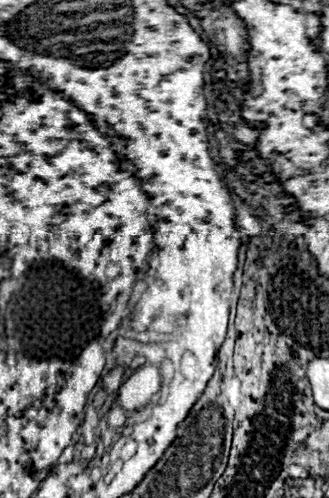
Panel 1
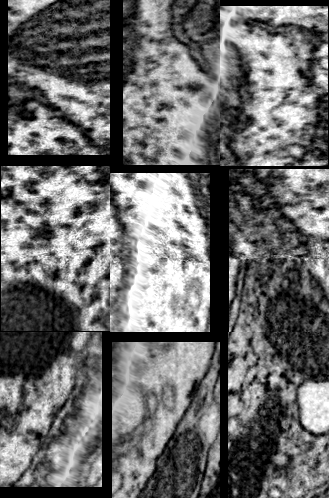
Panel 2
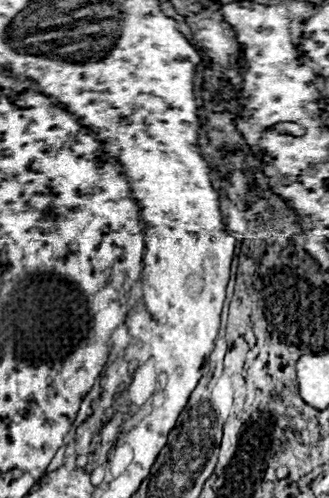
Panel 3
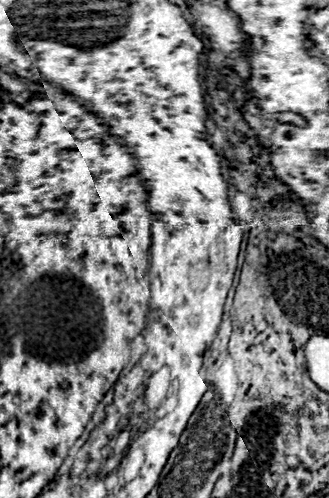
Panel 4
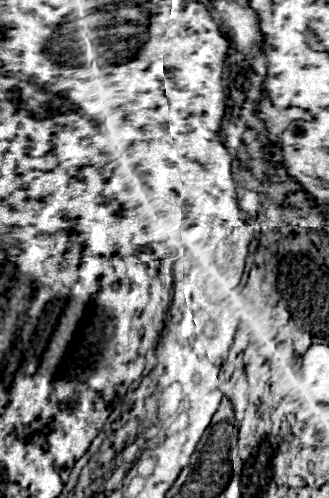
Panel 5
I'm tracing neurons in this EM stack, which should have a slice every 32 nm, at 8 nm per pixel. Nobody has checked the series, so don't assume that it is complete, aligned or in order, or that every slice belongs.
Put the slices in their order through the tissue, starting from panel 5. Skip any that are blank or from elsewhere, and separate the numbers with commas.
5, 4, 3, 2, 1

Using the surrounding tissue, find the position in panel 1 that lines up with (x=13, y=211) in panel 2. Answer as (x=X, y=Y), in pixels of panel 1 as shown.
(x=31, y=187)

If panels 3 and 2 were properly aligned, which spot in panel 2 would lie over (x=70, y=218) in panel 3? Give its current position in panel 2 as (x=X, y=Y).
(x=63, y=236)

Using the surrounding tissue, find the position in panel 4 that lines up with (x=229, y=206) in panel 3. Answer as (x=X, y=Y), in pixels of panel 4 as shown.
(x=237, y=195)

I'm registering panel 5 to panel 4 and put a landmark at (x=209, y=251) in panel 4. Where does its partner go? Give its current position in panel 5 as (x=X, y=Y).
(x=215, y=252)

